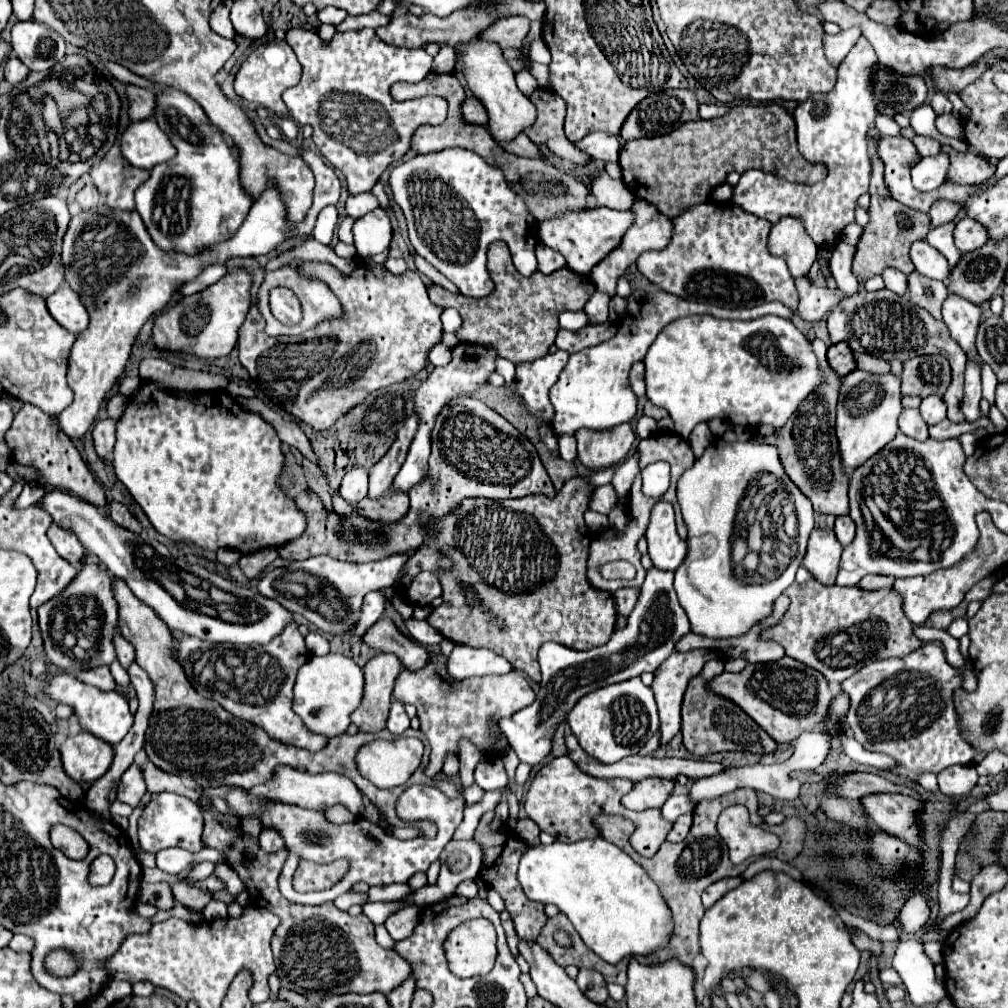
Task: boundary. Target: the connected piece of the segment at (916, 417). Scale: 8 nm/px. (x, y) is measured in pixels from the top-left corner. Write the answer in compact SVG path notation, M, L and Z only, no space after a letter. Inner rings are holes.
M904 410L900 414L898 426L900 426L900 432L910 436L910 438L916 438L916 440L928 438L928 424L922 420L918 410Z

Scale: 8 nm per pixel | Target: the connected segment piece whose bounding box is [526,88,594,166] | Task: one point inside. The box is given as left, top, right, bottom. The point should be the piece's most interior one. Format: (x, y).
(548, 129)

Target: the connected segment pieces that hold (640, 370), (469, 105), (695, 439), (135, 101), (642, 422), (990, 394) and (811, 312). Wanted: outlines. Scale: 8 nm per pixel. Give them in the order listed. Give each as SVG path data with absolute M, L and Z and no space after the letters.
M636 362L630 370L630 384L632 384L632 390L638 398L646 396L646 386L644 386L644 364L642 362Z
M466 98L464 104L462 104L462 116L466 122L472 122L472 124L482 124L486 126L488 122L488 114L486 114L486 108L482 108L482 104L478 102L478 98Z
M706 422L698 424L698 426L692 430L692 434L688 436L690 448L692 448L692 452L694 452L694 456L696 456L696 458L700 458L700 456L704 454L706 446L708 446L712 440L714 440L714 436L710 434L710 430L708 430L708 424L706 424Z
M126 86L128 88L128 100L130 100L130 118L146 120L152 118L154 106L156 106L156 92L138 88L138 86Z
M642 416L642 418L638 420L636 434L638 434L640 438L650 438L650 436L654 436L654 434L656 434L656 420Z
M982 362L982 398L986 398L990 404L994 404L996 384L996 374L990 370L990 366L986 366L986 362Z
M806 276L796 278L796 288L800 294L798 316L804 320L822 320L832 310L830 306L836 306L844 298L840 290L830 292L826 286L816 286Z

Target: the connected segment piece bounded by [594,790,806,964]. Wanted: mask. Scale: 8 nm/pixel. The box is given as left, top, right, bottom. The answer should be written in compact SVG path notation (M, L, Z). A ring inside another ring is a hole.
M738 790L734 794L726 794L718 800L708 800L708 802L700 802L694 808L694 824L692 830L688 832L688 838L684 838L680 844L672 844L672 842L664 842L660 846L660 850L652 856L652 858L642 858L638 856L630 844L628 844L629 836L634 831L635 826L628 818L622 816L608 816L608 814L600 814L598 818L594 818L594 826L598 826L600 830L600 838L612 842L624 852L626 852L633 860L636 860L648 874L650 878L656 878L654 882L658 884L658 888L662 890L662 898L666 898L666 904L672 910L672 920L674 920L674 934L670 934L670 942L654 956L650 956L648 960L668 960L668 958L678 958L684 964L692 964L694 958L700 954L700 944L698 944L698 924L704 916L704 906L700 902L700 894L704 892L706 886L714 884L720 878L726 876L738 876L740 868L736 864L730 862L728 854L724 852L724 848L716 848L716 820L720 816L720 810L732 806L732 804L744 804L748 808L752 822L756 826L766 826L766 830L770 830L772 834L776 834L780 838L780 848L774 852L776 858L790 862L794 860L804 844L806 838L806 826L804 824L780 824L780 826L768 826L764 822L762 816L758 816L758 800L756 794L744 794L744 790Z

